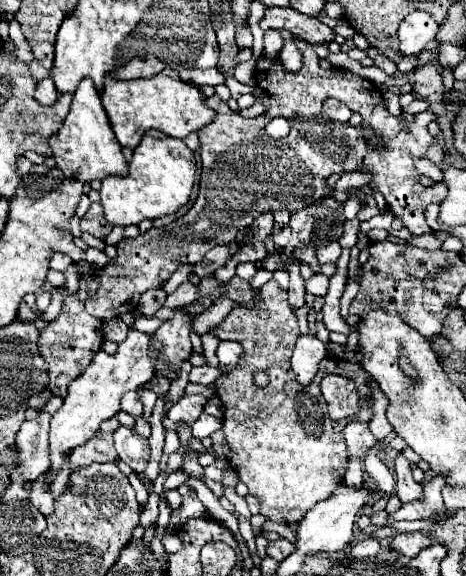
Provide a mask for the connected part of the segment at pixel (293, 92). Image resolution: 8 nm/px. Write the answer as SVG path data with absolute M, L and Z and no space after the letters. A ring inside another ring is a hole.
M298 43L298 49L304 55L304 67L298 73L286 71L278 61L266 61L264 57L258 61L256 69L262 71L256 71L256 79L260 87L270 93L268 111L274 111L274 115L264 113L256 119L242 119L218 95L206 99L216 111L216 117L210 125L198 131L202 175L194 205L168 227L152 227L134 239L122 239L118 243L116 259L100 269L100 287L96 295L86 299L86 311L92 317L108 321L124 315L126 309L136 311L144 291L162 287L180 263L198 263L210 247L232 243L238 229L250 227L260 213L268 209L288 209L294 213L312 201L330 195L332 191L326 187L326 179L332 173L368 169L374 175L370 187L384 195L394 215L400 217L414 235L434 235L434 229L424 221L424 211L430 203L440 205L448 195L448 189L444 181L434 181L434 185L424 187L418 179L420 173L414 167L414 161L424 157L442 169L444 151L426 129L436 115L430 111L418 113L412 123L404 123L410 129L410 133L406 133L402 123L386 111L384 97L374 83L344 69L324 71L310 45ZM334 95L344 95L344 103L350 111L360 113L364 123L372 125L388 145L384 149L368 149L360 127L330 121L322 113L322 101ZM272 117L286 117L292 121L292 131L286 139L274 141L264 133L264 125Z

